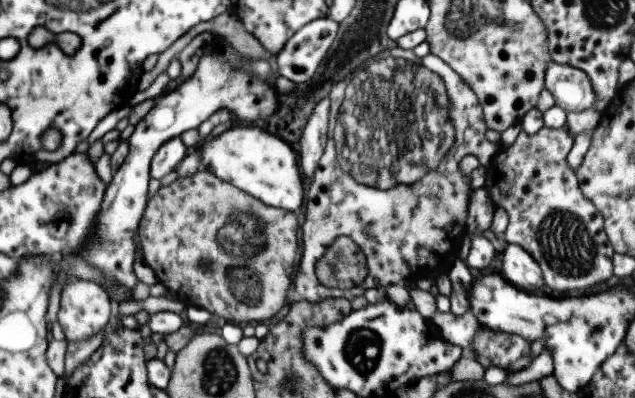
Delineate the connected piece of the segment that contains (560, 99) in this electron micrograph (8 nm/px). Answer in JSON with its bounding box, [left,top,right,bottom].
[545,62,596,112]

